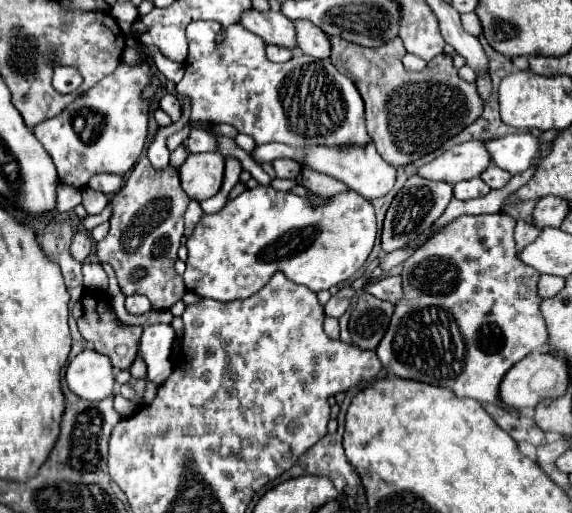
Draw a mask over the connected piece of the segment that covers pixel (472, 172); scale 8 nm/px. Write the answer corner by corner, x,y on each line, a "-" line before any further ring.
467,141
451,147
435,161
423,165
419,175
431,181
459,183
473,177
481,177
481,173
491,165
491,155
483,141

